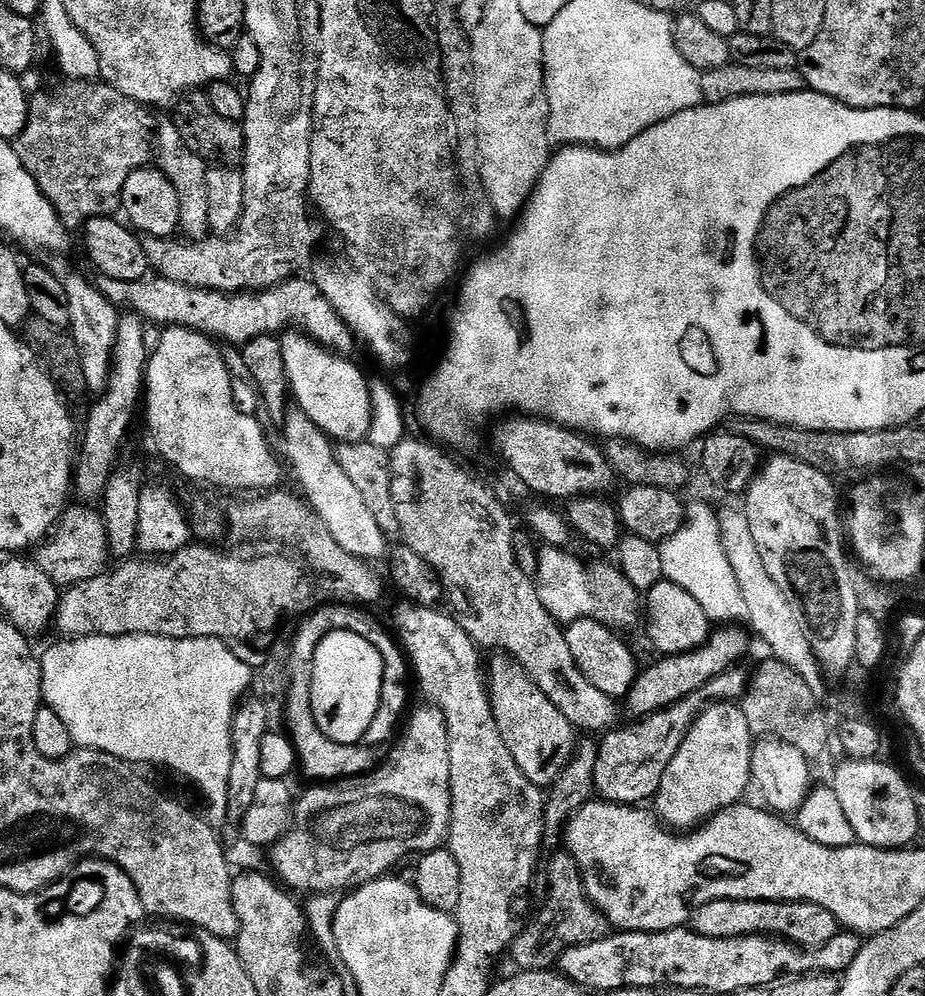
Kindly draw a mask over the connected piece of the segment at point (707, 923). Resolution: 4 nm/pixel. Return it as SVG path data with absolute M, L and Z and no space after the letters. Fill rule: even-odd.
M715 900L706 902L706 906L698 906L692 912L691 931L706 938L738 938L739 936L766 936L786 940L800 948L821 948L841 931L839 922L830 914L830 910L822 910L822 906L814 906L814 902L790 902L789 900Z

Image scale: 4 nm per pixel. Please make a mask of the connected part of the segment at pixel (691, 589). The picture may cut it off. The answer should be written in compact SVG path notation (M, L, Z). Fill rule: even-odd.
M696 504L687 509L684 524L672 536L660 545L662 554L662 570L664 579L671 584L682 586L698 606L707 614L712 622L740 622L746 617L746 602L742 602L742 590L738 590L738 580L734 578L734 570L726 558L726 550L722 550L722 534L720 533L720 516L708 504Z

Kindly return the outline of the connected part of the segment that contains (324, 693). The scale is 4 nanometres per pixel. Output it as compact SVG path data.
M332 632L321 640L312 654L312 700L314 718L322 734L334 743L359 744L370 733L370 722L380 709L380 695L384 692L382 658L366 638L353 632Z

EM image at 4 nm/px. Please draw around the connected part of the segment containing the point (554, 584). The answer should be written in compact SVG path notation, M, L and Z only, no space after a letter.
M564 546L541 547L540 561L536 564L534 579L538 598L550 615L561 625L573 624L575 620L597 620L613 630L632 628L642 620L642 596L621 574L619 567L607 568L596 564L587 568L578 557Z

